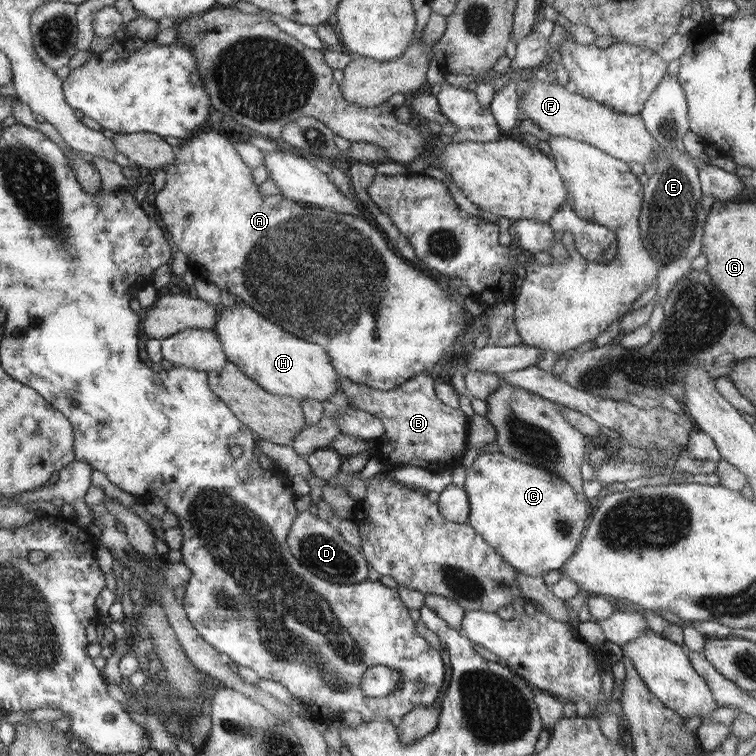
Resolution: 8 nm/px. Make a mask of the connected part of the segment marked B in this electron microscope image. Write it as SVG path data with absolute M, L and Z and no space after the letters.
M421 373L404 382L404 385L394 390L375 390L348 379L341 379L344 395L352 399L354 407L364 412L369 412L379 418L385 426L384 434L378 438L377 446L372 450L384 460L386 466L416 466L432 473L440 473L446 470L454 471L460 467L462 454L466 450L466 426L468 418L463 410L452 409L443 400L439 399L438 392L435 391L434 379L427 373Z

